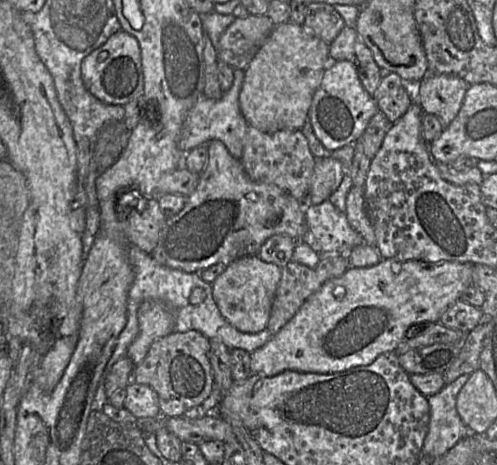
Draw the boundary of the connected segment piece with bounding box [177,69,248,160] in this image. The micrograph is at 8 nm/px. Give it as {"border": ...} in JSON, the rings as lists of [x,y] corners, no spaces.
{"border":[[[234,69],[234,80],[231,88],[223,93],[218,100],[200,95],[189,109],[182,125],[177,143],[178,149],[186,154],[192,149],[206,145],[211,140],[219,140],[226,146],[233,158],[240,160],[243,153],[243,143],[247,132],[246,122],[239,105],[239,92],[243,84],[244,70]]]}

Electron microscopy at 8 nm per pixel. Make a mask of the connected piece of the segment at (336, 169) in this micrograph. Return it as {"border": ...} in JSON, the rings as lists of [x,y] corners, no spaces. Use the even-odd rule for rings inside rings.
{"border":[[[331,155],[315,159],[314,172],[305,202],[320,204],[339,187],[346,171],[341,162]]]}

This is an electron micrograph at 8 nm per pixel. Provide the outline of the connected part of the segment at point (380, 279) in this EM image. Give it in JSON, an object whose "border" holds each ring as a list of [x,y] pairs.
{"border":[[[382,259],[378,264],[369,267],[355,268],[349,266],[343,275],[327,281],[319,290],[309,296],[288,323],[286,323],[275,335],[271,336],[262,347],[250,354],[251,372],[252,374],[260,374],[264,376],[275,376],[286,370],[315,374],[333,374],[347,371],[358,366],[370,365],[380,355],[395,354],[396,349],[406,338],[406,333],[411,326],[439,322],[440,317],[448,307],[460,299],[463,292],[473,284],[473,265],[474,264],[459,262],[430,263],[421,260],[399,261],[396,259]]]}

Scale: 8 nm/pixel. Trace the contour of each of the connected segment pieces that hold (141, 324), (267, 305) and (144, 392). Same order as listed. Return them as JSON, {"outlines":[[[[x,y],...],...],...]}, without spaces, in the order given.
{"outlines":[[[[147,300],[137,311],[138,335],[127,349],[126,357],[140,364],[157,339],[170,334],[175,325],[175,312],[166,304]]],[[[257,255],[245,256],[228,266],[212,283],[213,299],[223,318],[243,333],[258,333],[267,326],[282,269],[262,261]]],[[[131,383],[126,388],[124,407],[137,419],[161,415],[157,393],[148,385]]]]}

